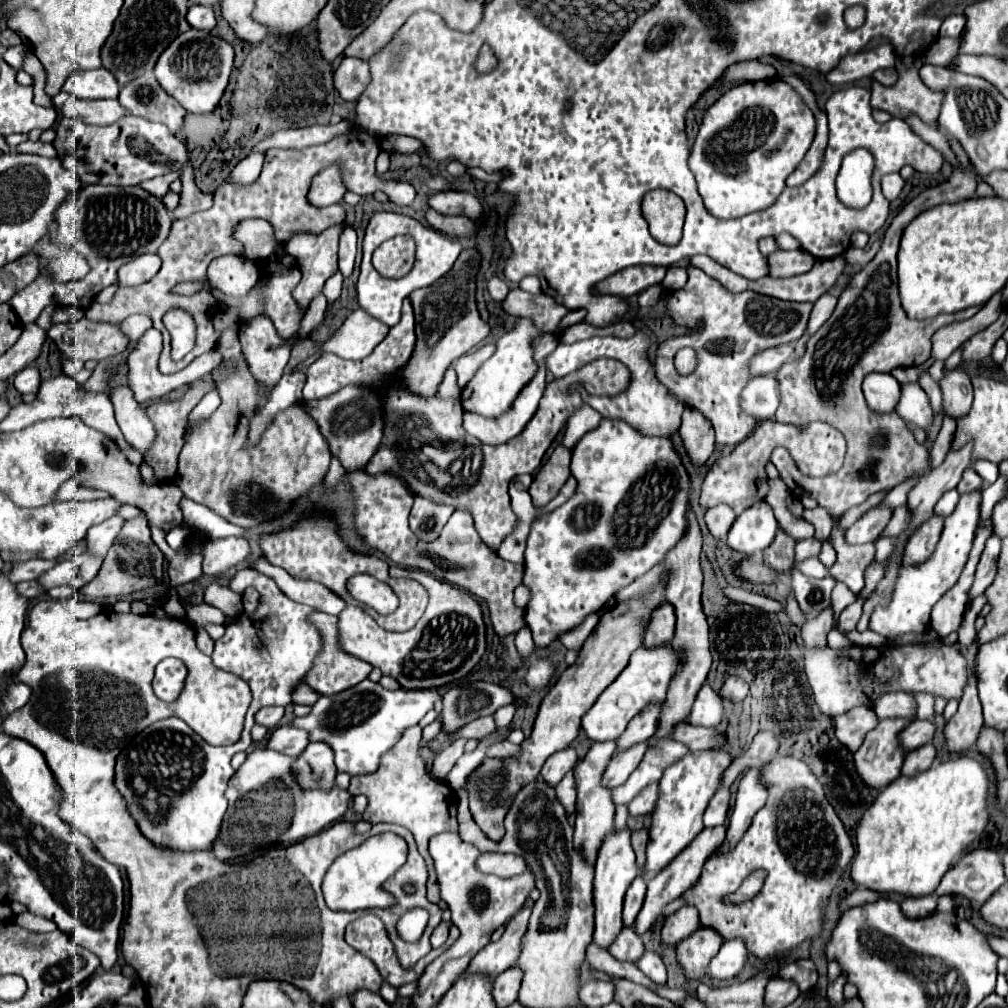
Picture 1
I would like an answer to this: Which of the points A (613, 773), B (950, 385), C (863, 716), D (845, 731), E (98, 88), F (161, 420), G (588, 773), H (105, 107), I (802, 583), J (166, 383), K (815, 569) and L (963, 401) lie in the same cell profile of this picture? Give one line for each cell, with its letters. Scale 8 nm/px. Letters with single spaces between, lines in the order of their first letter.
A
B L
C D
E
F
G
H
I
J
K

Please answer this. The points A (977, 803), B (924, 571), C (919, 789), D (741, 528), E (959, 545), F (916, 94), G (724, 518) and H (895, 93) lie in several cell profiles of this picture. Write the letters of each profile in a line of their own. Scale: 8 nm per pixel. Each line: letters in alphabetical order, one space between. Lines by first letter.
A C
B E
D
F H
G

